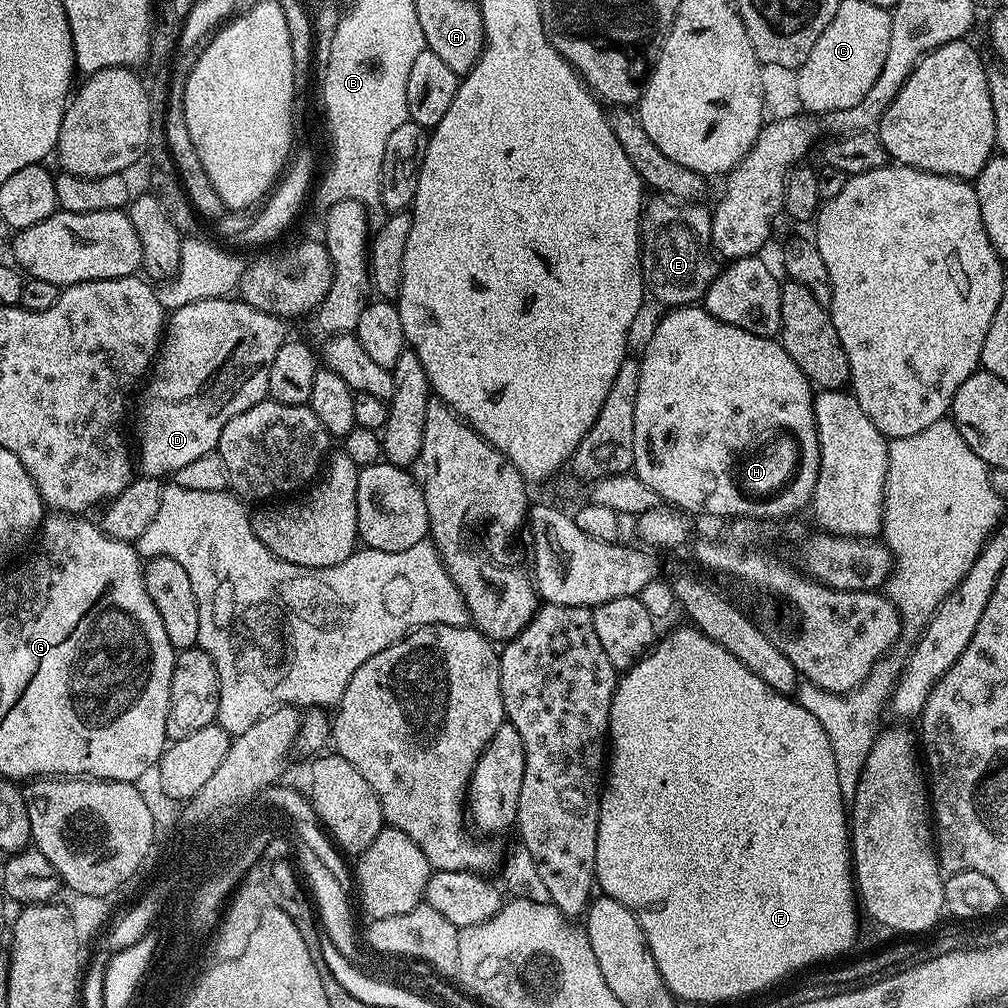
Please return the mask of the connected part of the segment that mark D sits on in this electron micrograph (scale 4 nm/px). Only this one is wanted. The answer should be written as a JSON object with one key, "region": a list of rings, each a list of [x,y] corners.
{"region":[[[239,298],[195,300],[194,302],[190,302],[190,306],[182,306],[181,308],[175,309],[167,317],[166,327],[160,341],[160,347],[156,353],[156,359],[150,369],[150,375],[143,385],[143,388],[145,388],[144,393],[140,396],[140,405],[136,408],[136,444],[140,447],[138,468],[143,475],[168,478],[173,473],[182,470],[184,466],[189,466],[195,459],[202,458],[208,453],[215,453],[217,451],[220,442],[220,431],[226,426],[226,422],[230,418],[234,418],[238,414],[250,410],[250,406],[262,402],[268,396],[270,362],[274,362],[274,354],[278,354],[278,350],[284,345],[284,341],[289,339],[290,332],[288,332],[288,324],[289,321],[285,317],[275,316],[269,312],[251,308],[245,300]]]}

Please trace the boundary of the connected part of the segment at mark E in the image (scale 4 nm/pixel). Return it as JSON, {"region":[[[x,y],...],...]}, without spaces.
{"region":[[[656,194],[645,203],[642,209],[642,215],[640,218],[640,266],[644,273],[644,283],[647,291],[652,292],[661,300],[662,303],[668,304],[664,306],[688,306],[693,302],[699,301],[703,297],[704,292],[710,286],[710,282],[716,277],[718,271],[718,260],[714,255],[712,249],[712,212],[709,209],[703,208],[703,203],[700,202],[681,202],[679,200],[672,199],[671,196],[663,194]]]}

